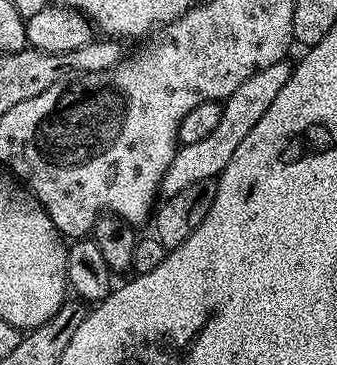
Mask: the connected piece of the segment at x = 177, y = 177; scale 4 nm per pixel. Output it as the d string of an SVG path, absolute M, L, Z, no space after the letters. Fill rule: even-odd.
M288 60L275 62L270 64L270 68L262 68L258 72L254 72L254 76L242 80L242 84L238 84L238 88L234 88L232 95L223 99L218 128L214 128L214 132L210 132L210 136L206 136L206 140L198 140L198 144L186 144L177 149L176 155L170 160L170 166L166 168L164 178L160 181L159 193L164 198L169 198L182 192L182 188L187 188L190 184L198 184L198 180L219 179L226 164L230 164L230 156L234 156L238 144L242 144L242 140L246 140L250 128L254 128L254 124L258 124L258 120L262 120L266 108L270 108L270 104L274 104L274 96L278 96L278 92L282 92L282 84L286 84L286 80L290 80L292 67L293 63Z

